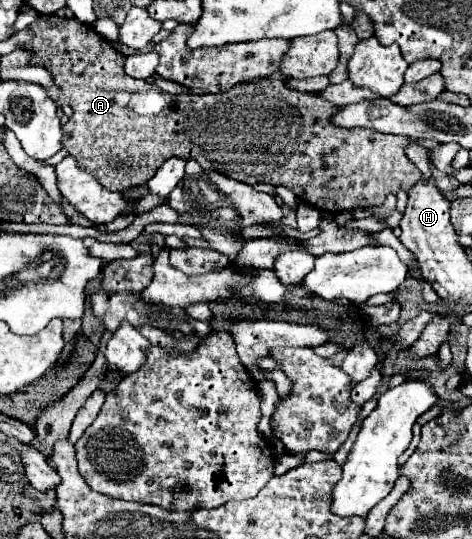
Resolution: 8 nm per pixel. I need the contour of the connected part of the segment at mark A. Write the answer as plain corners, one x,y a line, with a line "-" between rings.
41,16
37,22
33,22
29,28
33,28
35,32
35,38
25,46
27,50
33,52
33,58
31,58
31,64
37,64
37,66
45,66
53,80
55,80
55,88
47,90
49,96
57,102
57,106
71,106
73,108
73,116
69,118
69,122
63,126
63,148
77,160
79,168
93,174
99,184
103,184
107,190
113,190
113,192
123,192
125,188
131,188
131,186
141,186
145,184
147,180
153,178
153,174
159,170
159,166
171,158
171,156
179,156
179,158
195,158
203,168
211,168
211,170
219,170
221,174
233,178
233,180
239,180
239,182
245,182
249,186
255,186
255,184
275,184
275,186
285,186
289,188
299,200
323,210
323,212
329,212
329,214
339,214
339,212
345,212
345,210
355,210
355,208
375,208
375,206
381,206
385,202
385,196
389,192
397,192
399,188
405,188
409,190
419,178
421,178
421,172
419,168
407,158
405,150
407,146
411,146
415,140
413,138
407,138
407,136
391,136
391,134
381,134
381,132
373,132
373,130
345,130
345,128
337,128
331,124
331,116
333,112
337,110
337,106
325,102
323,98
317,98
313,94
307,94
307,92
299,92
299,90
291,90
287,88
281,80
259,80
259,82
251,82
251,84
239,84
239,86
233,86
231,90
227,92
219,92
219,94
203,94
203,96
197,96
197,94
167,94
163,92
155,82
147,82
147,80
135,80
131,76
125,74
123,70
123,62
125,62
125,56
121,52
117,52
101,34
97,34
93,30
93,26
89,24
83,24
79,22
77,18
71,18
71,20
63,20
63,18
55,18
55,16

